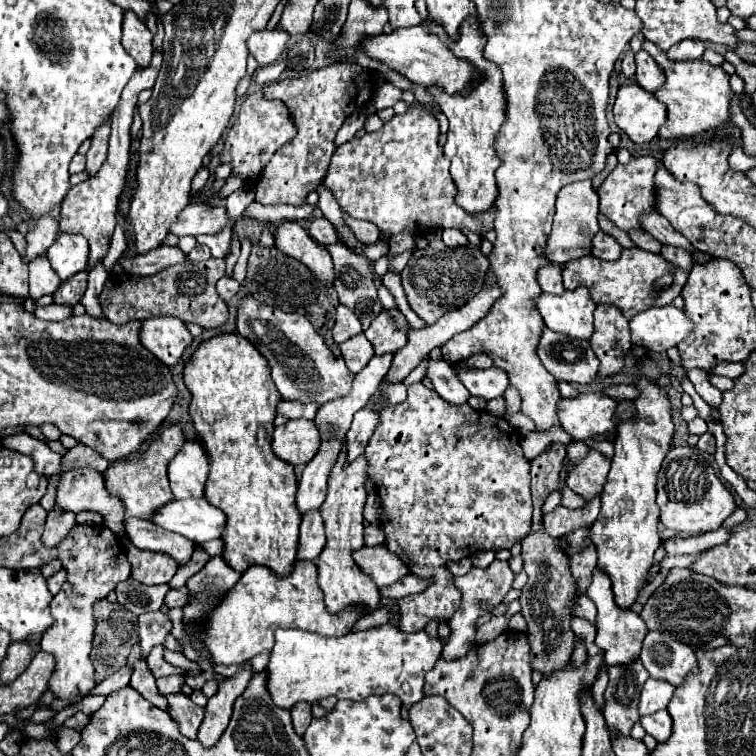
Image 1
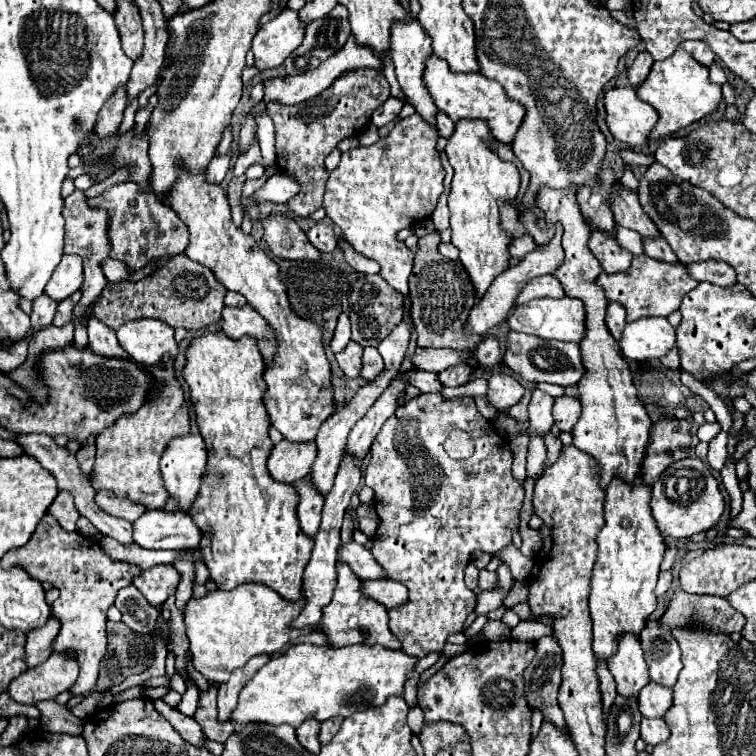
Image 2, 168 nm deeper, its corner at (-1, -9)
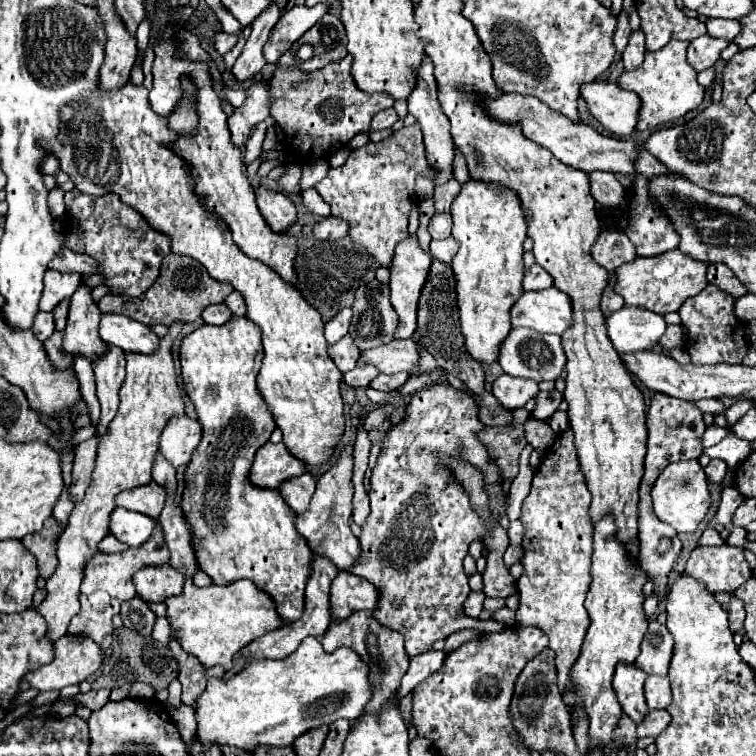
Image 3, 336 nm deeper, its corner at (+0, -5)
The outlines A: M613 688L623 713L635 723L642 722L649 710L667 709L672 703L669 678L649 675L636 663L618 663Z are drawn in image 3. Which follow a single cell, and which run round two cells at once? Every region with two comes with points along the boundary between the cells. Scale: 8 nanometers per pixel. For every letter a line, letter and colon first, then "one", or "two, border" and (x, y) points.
A: two, border (649, 675), (643, 684), (644, 699), (649, 709)

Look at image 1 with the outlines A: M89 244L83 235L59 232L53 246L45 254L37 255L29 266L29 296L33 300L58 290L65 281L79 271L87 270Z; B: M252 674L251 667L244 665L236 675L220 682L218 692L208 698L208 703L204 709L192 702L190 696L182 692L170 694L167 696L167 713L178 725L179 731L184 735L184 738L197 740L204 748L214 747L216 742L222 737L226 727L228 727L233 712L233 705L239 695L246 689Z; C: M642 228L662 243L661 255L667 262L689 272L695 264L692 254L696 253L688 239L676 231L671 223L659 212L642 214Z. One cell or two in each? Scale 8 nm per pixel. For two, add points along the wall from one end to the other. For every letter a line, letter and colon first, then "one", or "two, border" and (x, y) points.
A: two, border (46, 253), (51, 268), (61, 280)
B: two, border (204, 709), (201, 723), (196, 732), (197, 739)
C: two, border (662, 245), (678, 246), (691, 254)

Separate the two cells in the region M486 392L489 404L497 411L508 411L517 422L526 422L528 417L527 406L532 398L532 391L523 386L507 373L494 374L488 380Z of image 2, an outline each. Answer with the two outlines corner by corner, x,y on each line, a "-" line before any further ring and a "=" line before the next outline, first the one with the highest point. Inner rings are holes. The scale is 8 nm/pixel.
507,373
491,376
488,386
487,399
497,411
509,411
509,408
523,399
524,392
526,392
520,382
=
526,390
526,392
524,392
523,399
521,399
521,401
519,401
518,404
515,404
515,406
509,408
508,413
513,419
515,419
515,421
517,422
527,421
528,417
527,406
530,403
531,398
532,398
532,391

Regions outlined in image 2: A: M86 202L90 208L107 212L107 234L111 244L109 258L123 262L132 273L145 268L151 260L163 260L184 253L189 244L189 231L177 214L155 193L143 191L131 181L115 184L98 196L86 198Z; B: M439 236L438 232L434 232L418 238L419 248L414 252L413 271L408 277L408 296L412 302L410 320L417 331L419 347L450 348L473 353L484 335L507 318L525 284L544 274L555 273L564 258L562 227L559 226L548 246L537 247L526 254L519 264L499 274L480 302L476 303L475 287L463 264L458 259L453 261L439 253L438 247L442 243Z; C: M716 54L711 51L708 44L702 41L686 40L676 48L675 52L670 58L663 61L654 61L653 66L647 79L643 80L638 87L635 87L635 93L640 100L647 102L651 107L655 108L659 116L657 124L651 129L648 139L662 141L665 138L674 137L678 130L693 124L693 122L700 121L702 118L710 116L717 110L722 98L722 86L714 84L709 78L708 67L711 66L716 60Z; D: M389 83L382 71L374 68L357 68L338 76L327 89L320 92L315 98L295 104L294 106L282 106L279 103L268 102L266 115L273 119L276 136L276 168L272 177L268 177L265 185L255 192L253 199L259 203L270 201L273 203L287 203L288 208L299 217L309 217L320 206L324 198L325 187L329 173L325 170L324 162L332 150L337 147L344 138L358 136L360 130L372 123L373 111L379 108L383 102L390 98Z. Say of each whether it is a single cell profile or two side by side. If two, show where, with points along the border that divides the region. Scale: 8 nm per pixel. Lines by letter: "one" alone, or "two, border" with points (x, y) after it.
A: one
B: two, border (476, 303), (468, 313), (465, 326), (473, 334), (482, 337)
C: two, border (679, 45), (684, 47), (702, 65), (707, 67)
D: two, border (278, 171), (286, 171), (292, 175), (299, 186), (298, 192), (286, 202)

